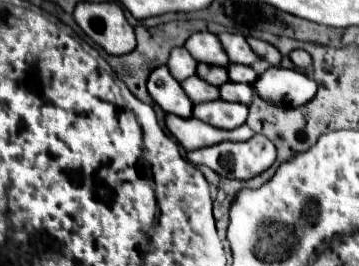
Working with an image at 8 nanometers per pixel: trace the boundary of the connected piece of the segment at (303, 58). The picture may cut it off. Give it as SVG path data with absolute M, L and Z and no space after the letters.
M301 49L291 51L291 53L289 53L289 59L291 59L297 67L301 67L301 69L305 69L305 67L311 65L311 55L309 55L307 51L301 51Z

